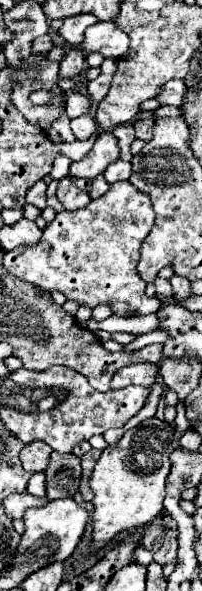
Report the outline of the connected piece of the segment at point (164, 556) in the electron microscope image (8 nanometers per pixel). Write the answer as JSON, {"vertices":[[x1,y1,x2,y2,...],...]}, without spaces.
{"vertices":[[161,514,153,520,153,524,145,530,141,544,153,552,153,560,161,566,173,562,177,558,177,544,179,544,179,530,173,518,163,518]]}

